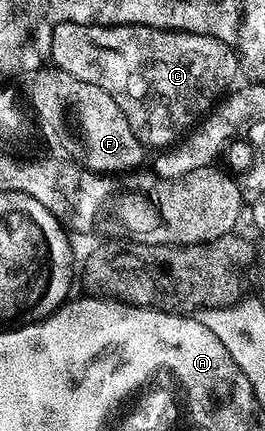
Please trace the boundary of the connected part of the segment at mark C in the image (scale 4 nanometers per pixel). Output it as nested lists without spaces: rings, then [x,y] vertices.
[[[64,22],[51,32],[47,43],[47,54],[48,57],[53,57],[52,65],[56,69],[69,74],[79,82],[95,84],[99,88],[103,88],[103,92],[107,92],[107,96],[111,96],[111,100],[115,100],[115,104],[119,104],[123,116],[127,116],[127,124],[131,124],[131,132],[135,132],[137,139],[147,148],[153,148],[153,146],[157,146],[156,148],[171,147],[182,135],[193,130],[234,85],[233,77],[236,76],[237,70],[239,74],[239,58],[230,43],[220,42],[202,34],[188,34],[182,30],[156,30],[150,26],[88,26],[87,24]]]

